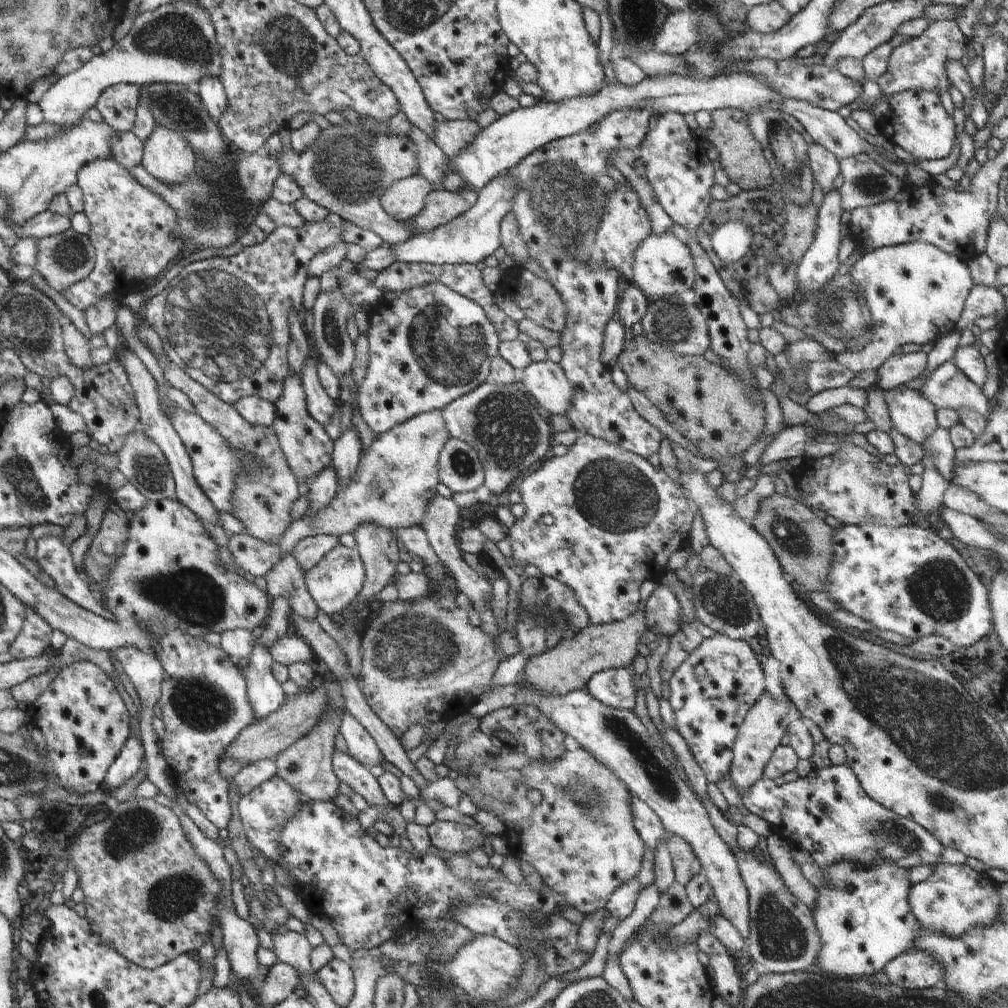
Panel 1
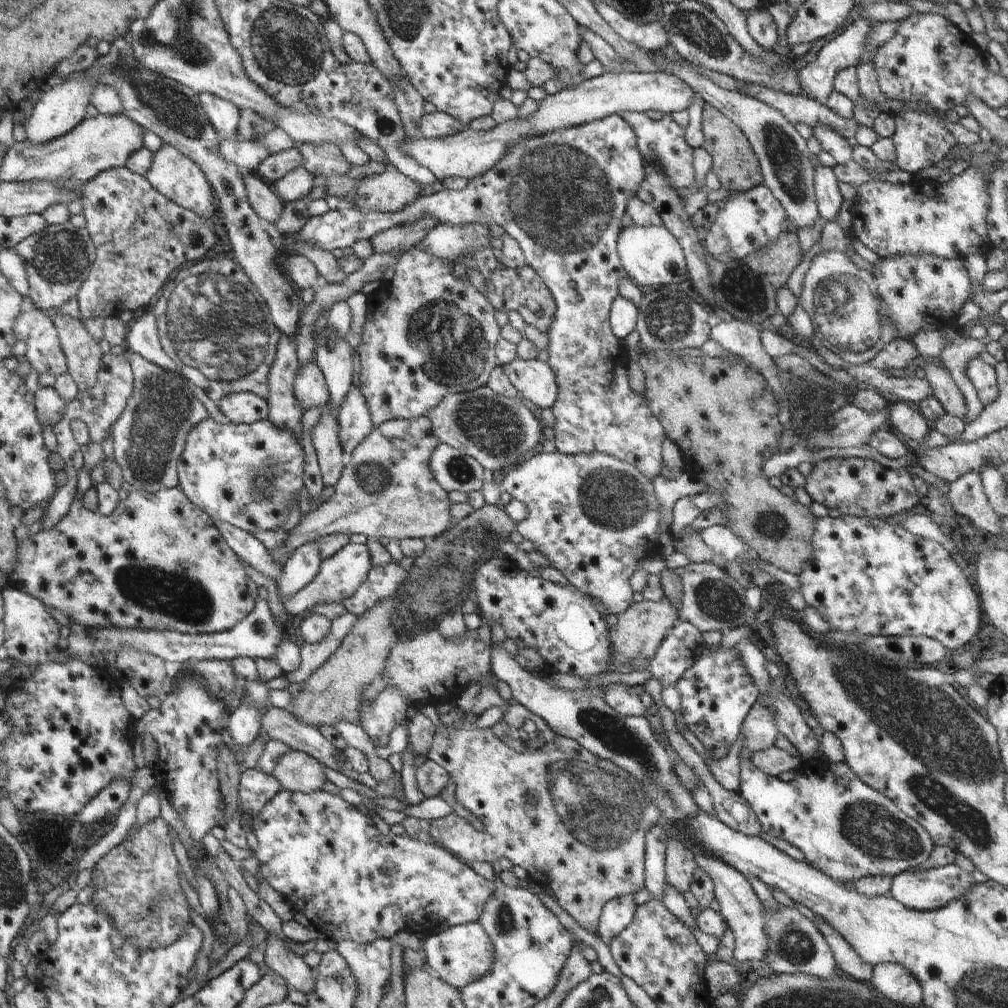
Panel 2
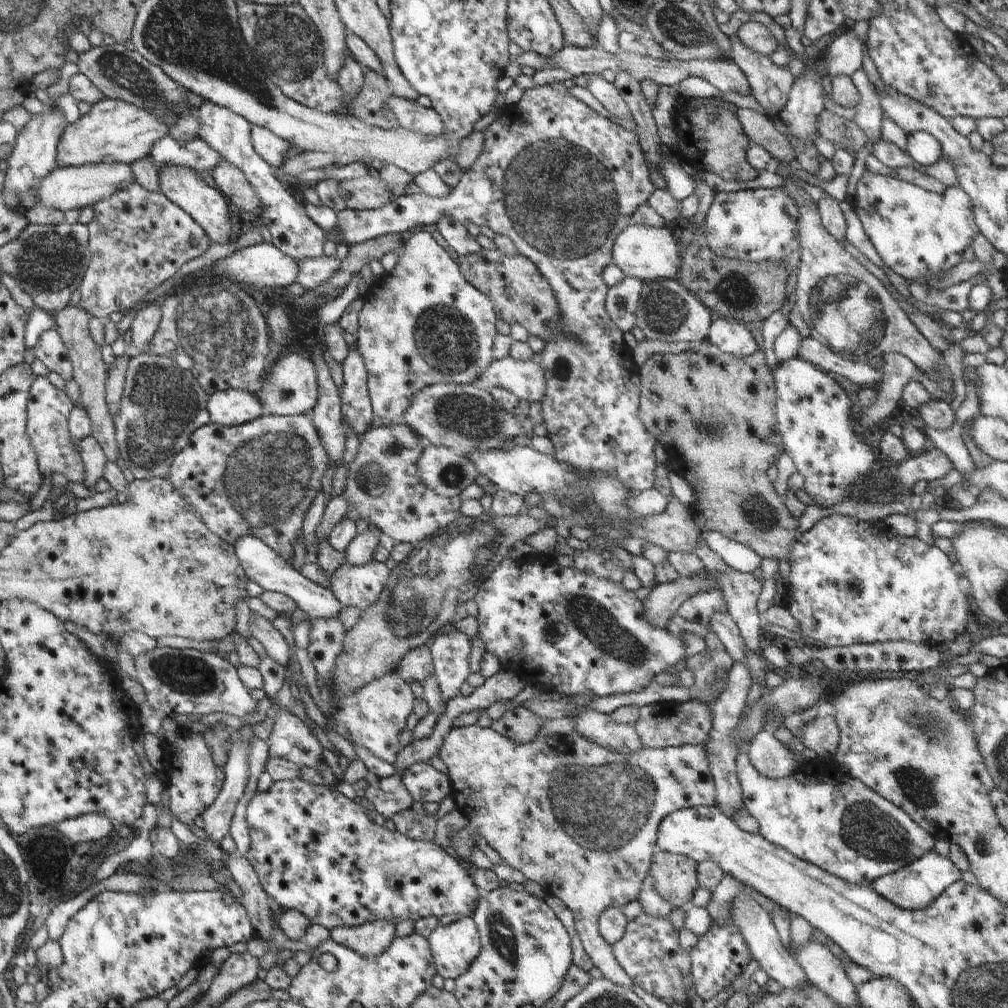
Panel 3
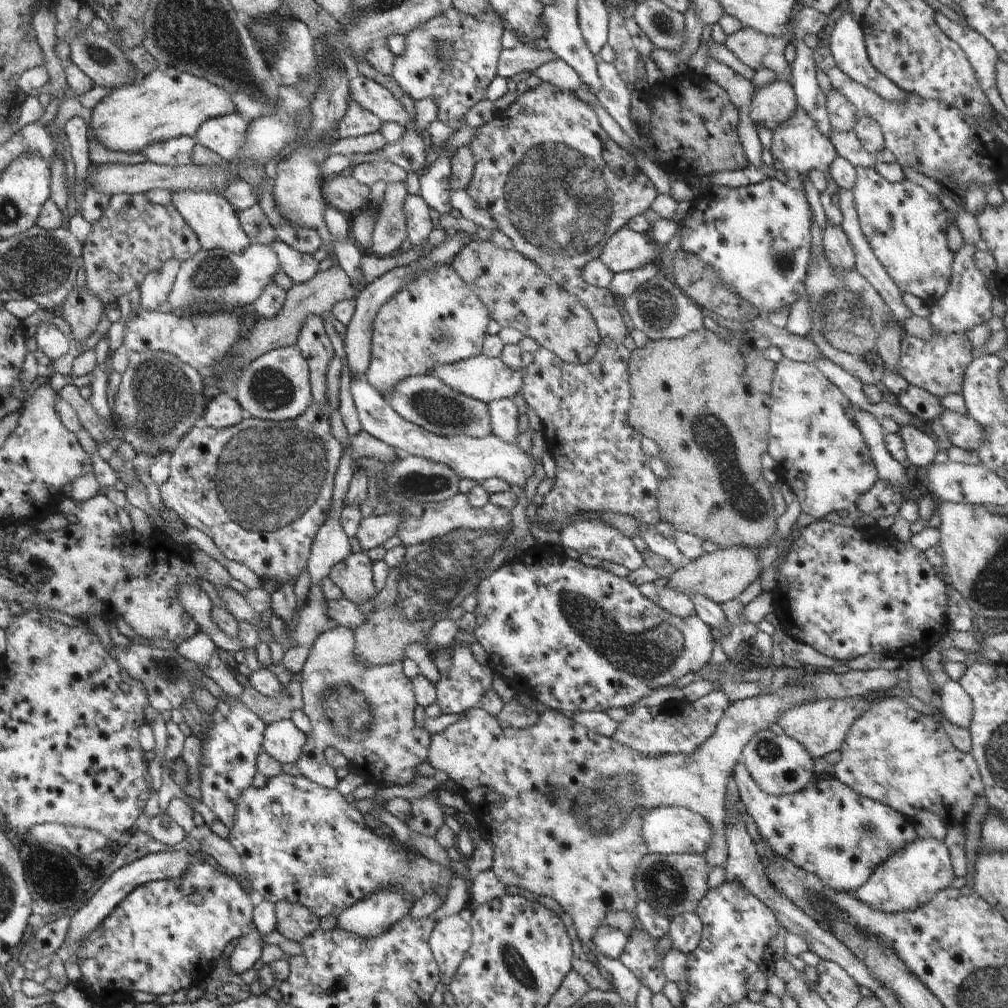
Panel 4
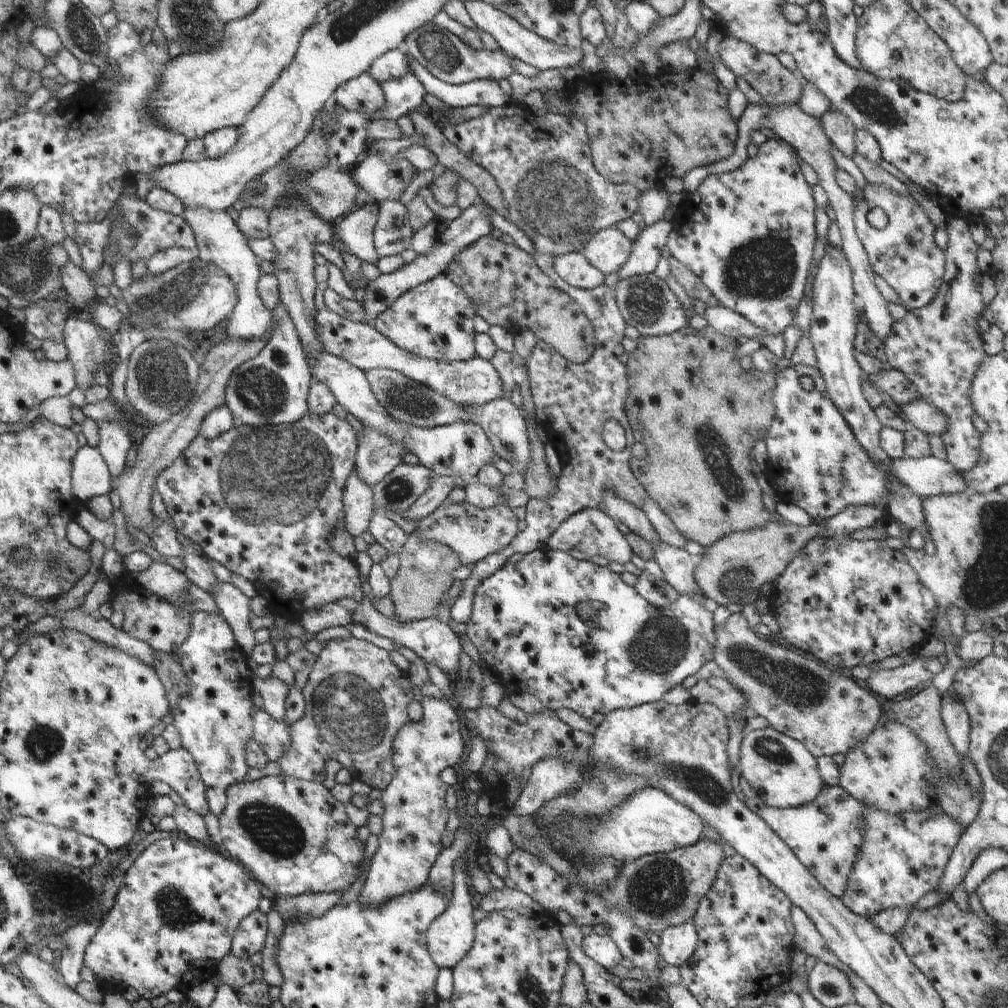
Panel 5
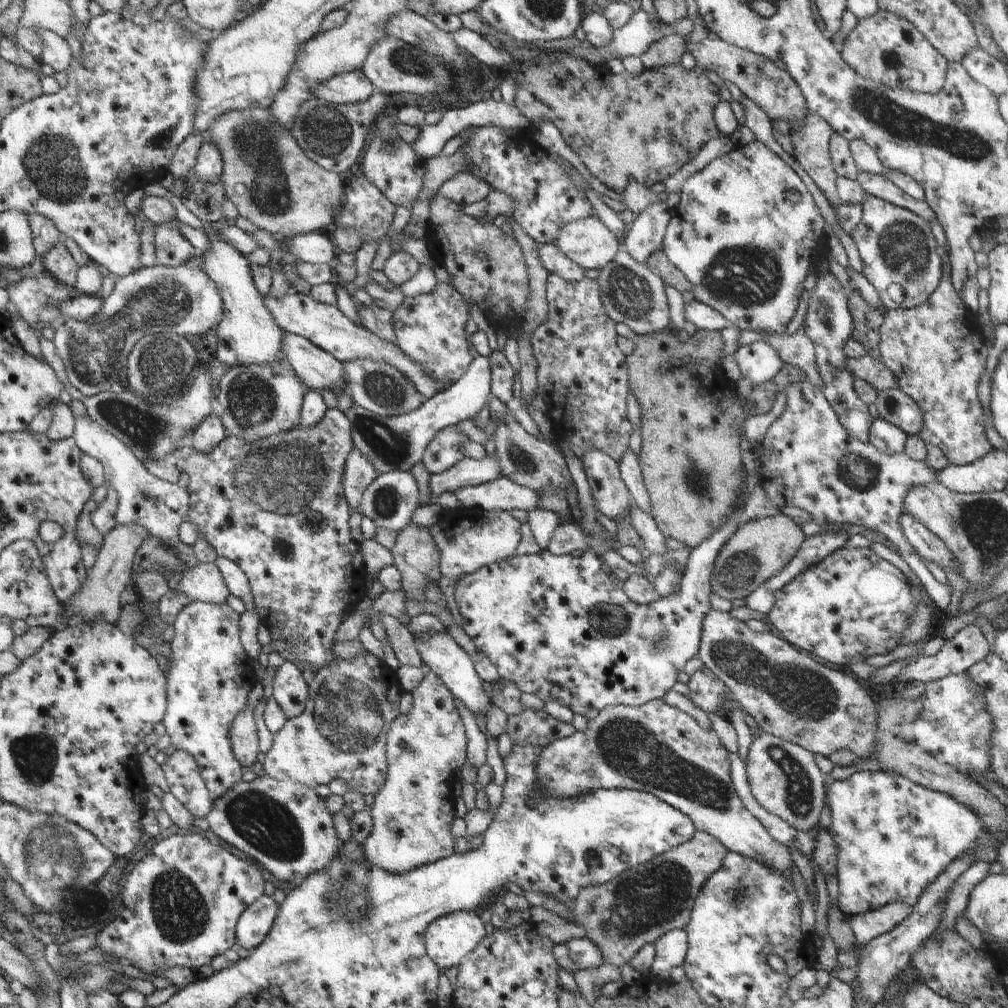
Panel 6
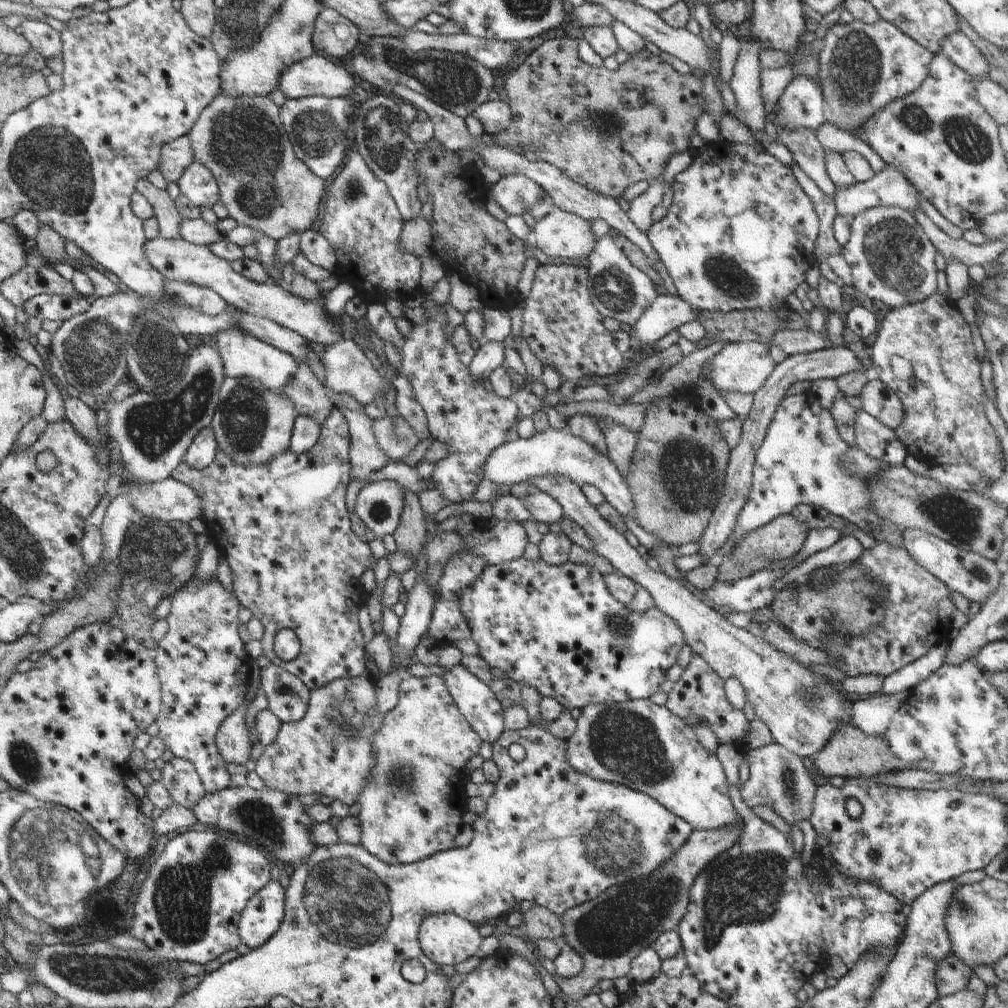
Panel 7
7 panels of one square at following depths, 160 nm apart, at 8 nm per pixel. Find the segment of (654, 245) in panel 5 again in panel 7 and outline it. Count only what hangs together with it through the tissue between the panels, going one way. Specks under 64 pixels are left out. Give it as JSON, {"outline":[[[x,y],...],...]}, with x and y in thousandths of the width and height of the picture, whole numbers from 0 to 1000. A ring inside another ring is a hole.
{"outline":[[[656,177],[647,179],[643,188],[625,200],[622,212],[635,230],[642,231],[650,221],[647,208],[658,201],[659,192],[664,187],[665,184]]]}

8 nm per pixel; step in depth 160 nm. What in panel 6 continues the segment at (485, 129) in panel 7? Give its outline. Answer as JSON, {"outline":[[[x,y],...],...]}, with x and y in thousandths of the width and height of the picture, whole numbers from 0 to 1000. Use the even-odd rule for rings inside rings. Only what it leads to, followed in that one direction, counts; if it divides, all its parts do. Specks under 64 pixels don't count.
{"outline":[[[485,95],[480,100],[466,102],[464,106],[457,108],[446,108],[438,111],[438,118],[432,124],[419,124],[417,127],[417,135],[407,144],[411,151],[420,158],[428,158],[429,156],[437,156],[440,144],[462,130],[466,126],[479,126],[489,123],[499,128],[516,128],[525,129],[527,121],[513,108],[512,105],[504,105],[500,100],[490,100]]]}

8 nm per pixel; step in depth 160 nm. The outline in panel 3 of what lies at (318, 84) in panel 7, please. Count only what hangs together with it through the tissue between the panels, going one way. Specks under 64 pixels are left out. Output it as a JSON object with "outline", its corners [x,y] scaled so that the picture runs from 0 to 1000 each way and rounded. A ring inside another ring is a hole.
{"outline":[[[388,93],[384,104],[396,125],[420,134],[436,134],[440,132],[440,122],[429,106],[421,106],[415,100],[404,100]]]}

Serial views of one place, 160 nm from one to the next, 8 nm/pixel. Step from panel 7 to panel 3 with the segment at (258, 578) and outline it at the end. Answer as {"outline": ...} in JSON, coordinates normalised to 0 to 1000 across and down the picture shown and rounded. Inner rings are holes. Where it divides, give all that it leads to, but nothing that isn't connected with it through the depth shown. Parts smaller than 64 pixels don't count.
{"outline":[[[262,410],[238,423],[208,420],[196,424],[188,432],[187,440],[173,451],[166,475],[215,533],[231,541],[244,530],[253,532],[288,559],[292,554],[290,543],[294,532],[300,528],[301,516],[311,494],[319,487],[319,471],[325,462],[322,443],[318,441],[307,411]],[[369,555],[357,562],[341,558],[327,575],[332,579],[333,592],[339,601],[353,601],[359,605],[374,596],[386,569],[381,559]]]}

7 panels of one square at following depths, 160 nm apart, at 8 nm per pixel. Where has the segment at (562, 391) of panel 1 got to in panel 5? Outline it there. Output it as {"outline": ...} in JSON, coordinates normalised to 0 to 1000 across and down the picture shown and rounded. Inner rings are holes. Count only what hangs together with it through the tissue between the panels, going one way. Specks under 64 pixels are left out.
{"outline":[[[314,308],[313,312],[313,326],[316,338],[324,350],[344,357],[349,363],[360,368],[365,366],[389,366],[397,368],[408,376],[432,387],[436,392],[449,397],[455,402],[474,402],[475,405],[486,398],[499,393],[499,379],[494,368],[486,358],[474,353],[463,358],[432,358],[422,356],[393,343],[380,331],[377,331],[369,321],[354,320],[335,313],[331,309]]]}

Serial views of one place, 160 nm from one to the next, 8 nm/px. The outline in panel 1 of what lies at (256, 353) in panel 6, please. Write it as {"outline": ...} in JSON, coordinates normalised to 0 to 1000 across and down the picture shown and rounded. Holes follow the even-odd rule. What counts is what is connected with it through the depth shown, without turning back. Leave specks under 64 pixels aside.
{"outline":[[[155,122],[147,137],[142,139],[142,156],[140,164],[158,180],[164,183],[176,184],[184,180],[190,170],[194,170],[194,162],[191,147],[177,130],[165,127]]]}

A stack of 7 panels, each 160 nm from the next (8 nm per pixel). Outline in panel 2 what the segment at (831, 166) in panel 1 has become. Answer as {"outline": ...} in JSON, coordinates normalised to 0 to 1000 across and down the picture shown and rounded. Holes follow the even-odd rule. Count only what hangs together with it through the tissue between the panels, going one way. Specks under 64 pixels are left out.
{"outline":[[[815,161],[809,166],[809,193],[813,214],[819,219],[827,219],[834,205],[836,195],[831,188],[831,178],[825,166],[816,164]]]}

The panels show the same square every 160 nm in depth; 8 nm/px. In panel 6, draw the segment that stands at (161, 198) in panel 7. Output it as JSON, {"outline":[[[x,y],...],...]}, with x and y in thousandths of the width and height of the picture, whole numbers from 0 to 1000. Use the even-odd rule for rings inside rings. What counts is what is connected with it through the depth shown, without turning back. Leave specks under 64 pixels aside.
{"outline":[[[174,217],[155,225],[153,244],[157,263],[178,265],[198,255],[199,251],[179,232],[178,222]]]}

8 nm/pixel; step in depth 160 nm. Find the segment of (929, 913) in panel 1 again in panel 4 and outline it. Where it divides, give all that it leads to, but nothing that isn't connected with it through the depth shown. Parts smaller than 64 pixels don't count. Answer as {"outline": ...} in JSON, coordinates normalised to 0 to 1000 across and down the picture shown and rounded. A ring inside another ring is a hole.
{"outline":[[[910,831],[870,859],[863,871],[848,885],[852,894],[870,904],[894,906],[906,904],[923,895],[932,883],[942,880],[947,867],[941,843],[935,834]]]}

